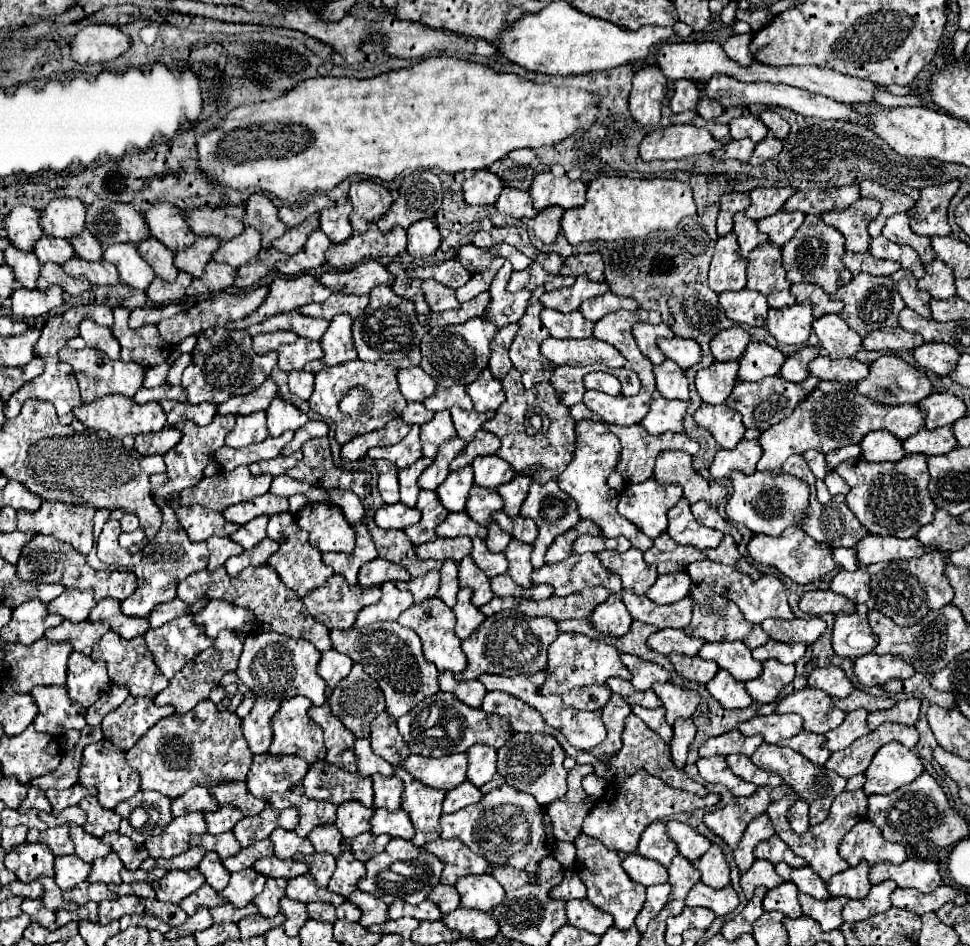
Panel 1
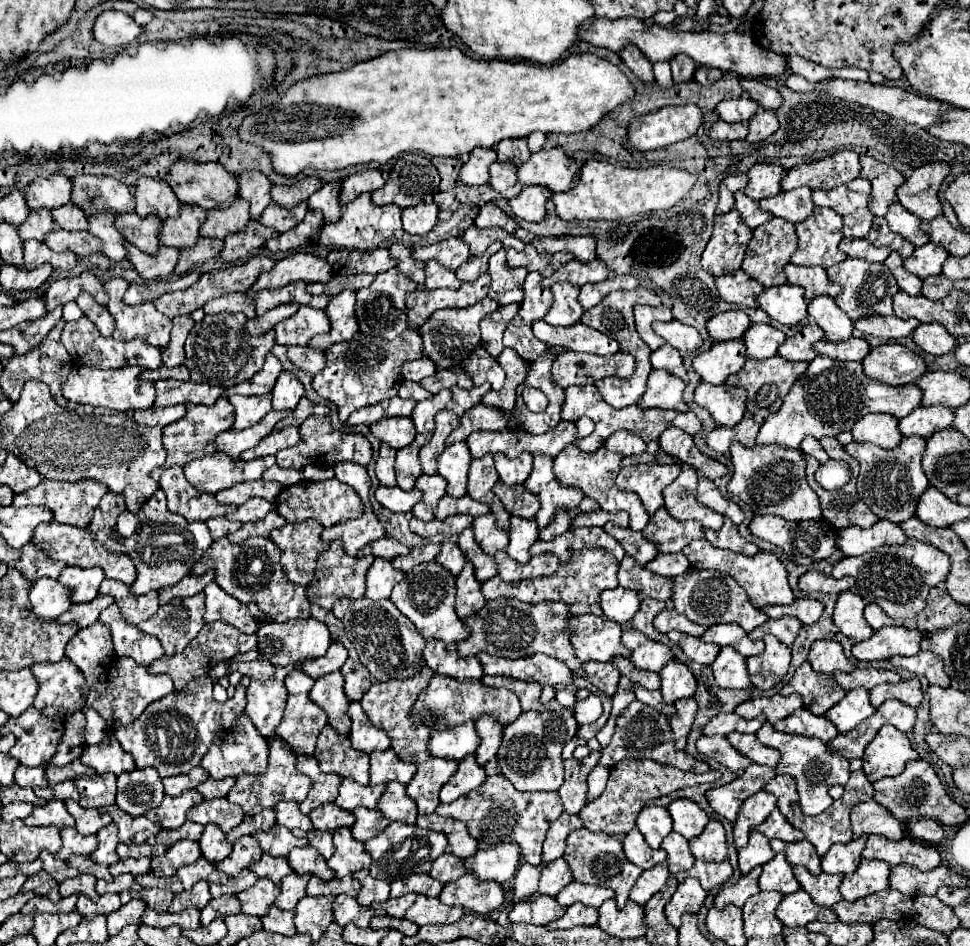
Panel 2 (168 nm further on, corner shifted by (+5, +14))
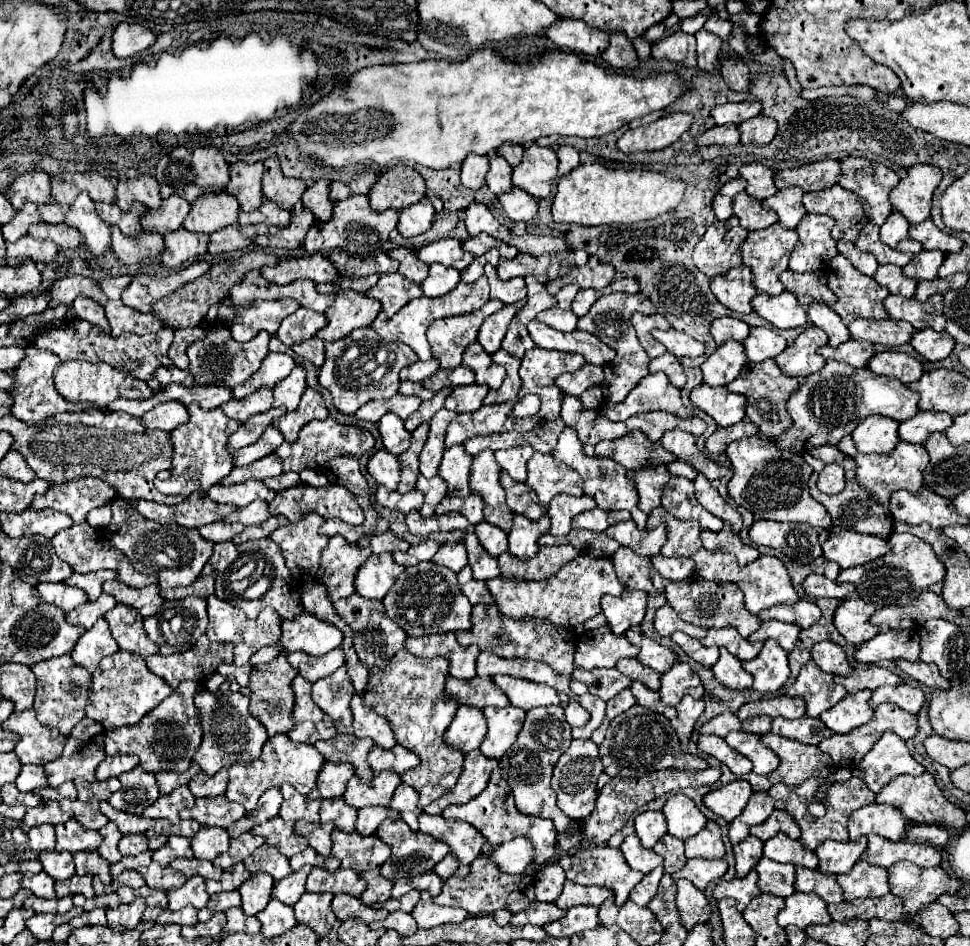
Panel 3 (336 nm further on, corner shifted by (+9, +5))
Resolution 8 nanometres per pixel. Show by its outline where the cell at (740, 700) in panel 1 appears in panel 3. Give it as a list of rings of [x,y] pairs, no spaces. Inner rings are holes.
[[[725,647],[721,649],[719,661],[713,665],[713,673],[715,677],[719,677],[719,681],[723,681],[723,685],[729,685],[731,689],[747,689],[753,683],[751,673],[747,673],[741,667],[741,661],[731,655]]]

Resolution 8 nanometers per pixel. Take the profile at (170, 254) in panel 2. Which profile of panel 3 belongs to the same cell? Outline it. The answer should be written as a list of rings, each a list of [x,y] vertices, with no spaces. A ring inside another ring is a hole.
[[[111,225],[111,247],[125,265],[135,265],[141,259],[159,261],[159,253],[165,249],[163,237],[159,233],[141,231],[139,237],[127,237],[119,231],[117,225]]]

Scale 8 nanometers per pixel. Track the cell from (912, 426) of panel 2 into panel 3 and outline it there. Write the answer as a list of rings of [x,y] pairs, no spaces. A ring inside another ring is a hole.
[[[919,411],[915,417],[899,423],[899,437],[909,443],[925,443],[935,431],[945,431],[953,417],[943,411]]]

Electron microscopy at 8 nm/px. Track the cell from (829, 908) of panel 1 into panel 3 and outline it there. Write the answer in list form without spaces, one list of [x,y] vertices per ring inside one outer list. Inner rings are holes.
[[[797,867],[795,873],[795,889],[805,891],[805,893],[817,893],[825,903],[839,903],[843,901],[837,877],[825,875],[819,869],[807,869],[807,867]]]

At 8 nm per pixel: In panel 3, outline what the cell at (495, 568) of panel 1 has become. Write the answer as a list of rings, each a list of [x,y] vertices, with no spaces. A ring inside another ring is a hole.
[[[481,521],[475,525],[475,533],[491,557],[497,557],[503,551],[507,551],[507,533],[503,529],[499,529],[487,521]]]

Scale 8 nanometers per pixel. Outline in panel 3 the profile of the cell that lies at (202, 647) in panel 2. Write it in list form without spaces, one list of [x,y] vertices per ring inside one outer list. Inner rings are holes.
[[[205,635],[195,643],[193,649],[181,655],[151,655],[145,659],[147,667],[163,677],[173,689],[185,681],[205,681],[217,671],[221,663],[233,663],[231,643],[211,643]]]

